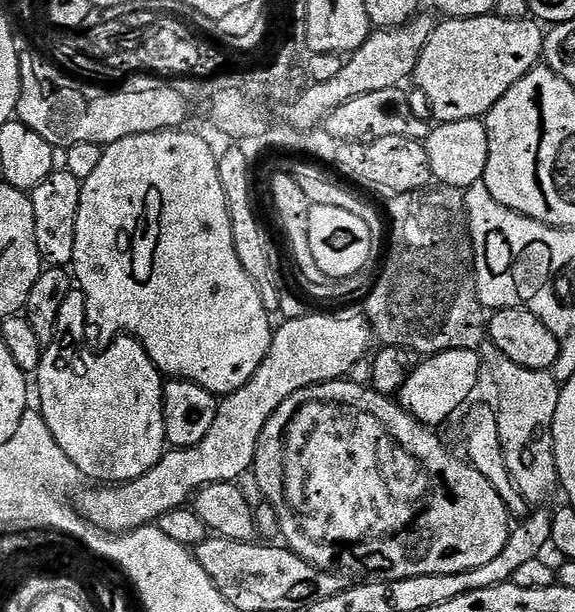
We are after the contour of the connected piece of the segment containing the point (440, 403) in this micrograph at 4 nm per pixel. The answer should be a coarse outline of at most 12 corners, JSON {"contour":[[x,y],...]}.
{"contour":[[479,349],[420,360],[399,406],[439,427],[472,400],[485,373]]}

